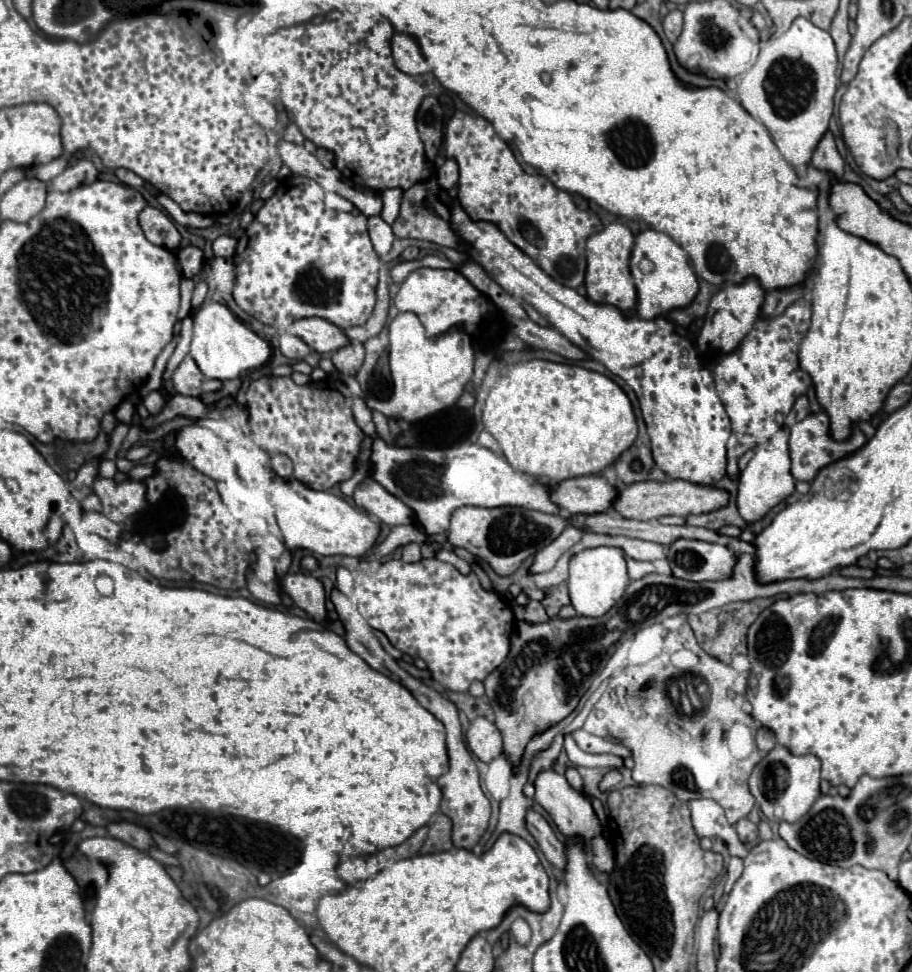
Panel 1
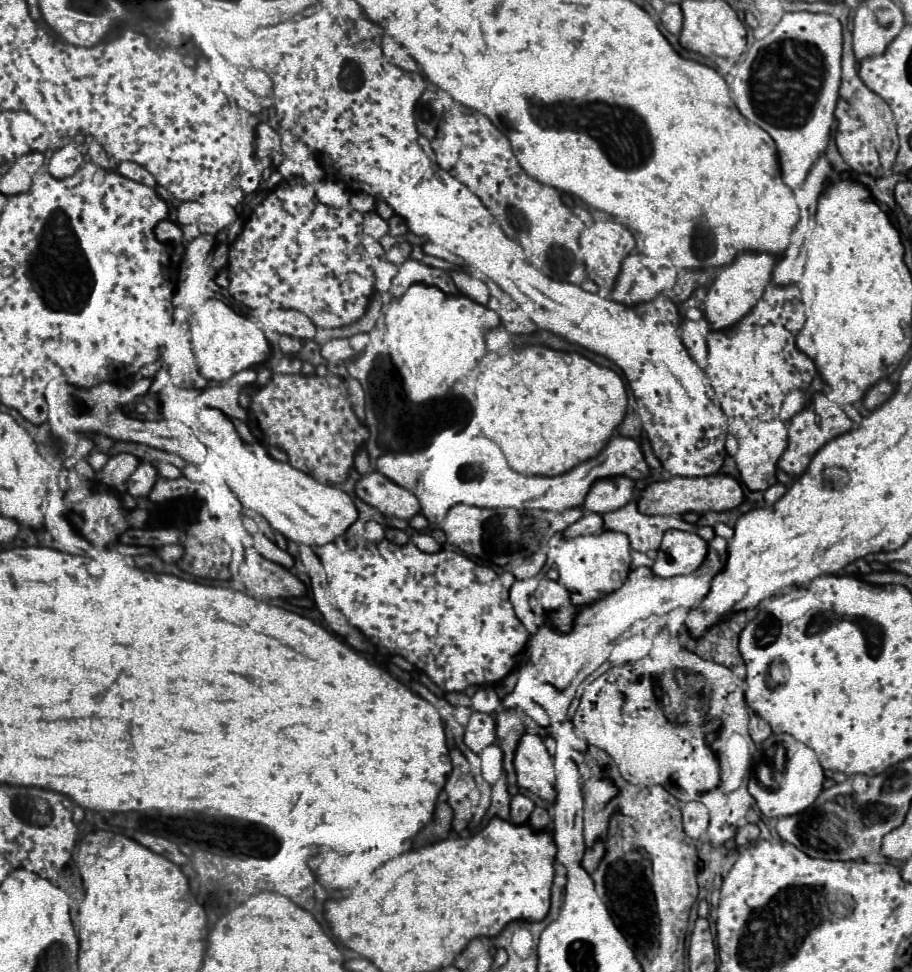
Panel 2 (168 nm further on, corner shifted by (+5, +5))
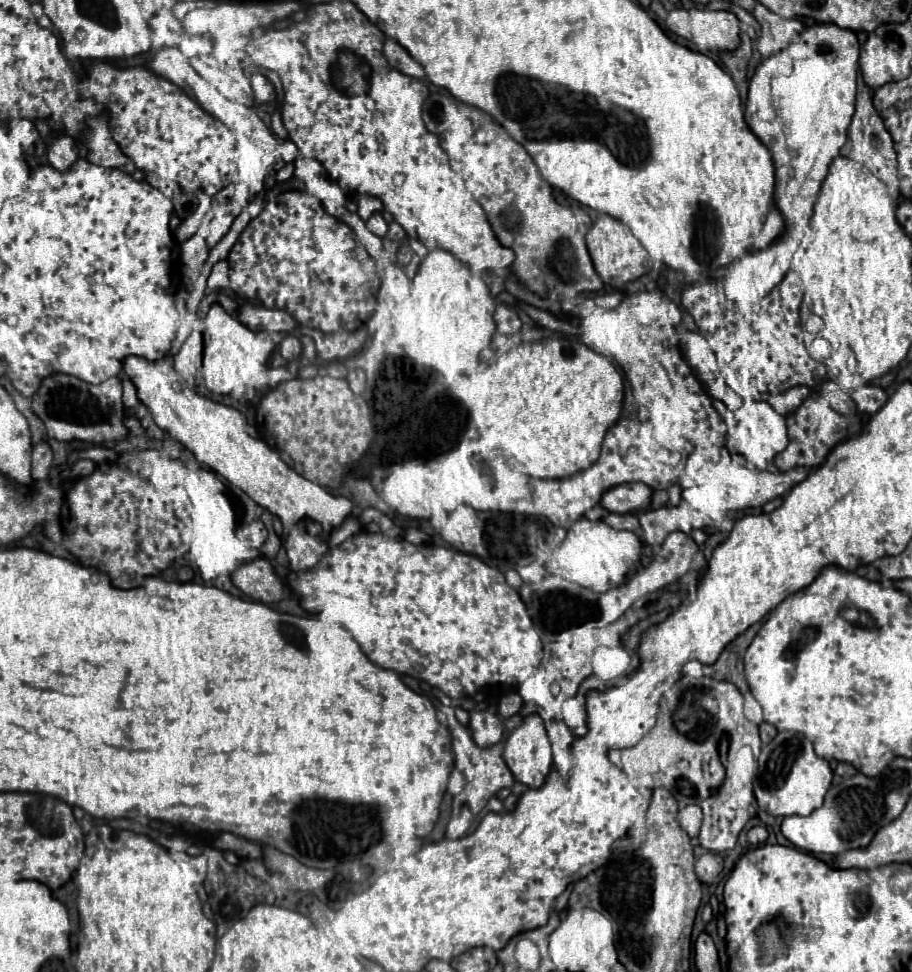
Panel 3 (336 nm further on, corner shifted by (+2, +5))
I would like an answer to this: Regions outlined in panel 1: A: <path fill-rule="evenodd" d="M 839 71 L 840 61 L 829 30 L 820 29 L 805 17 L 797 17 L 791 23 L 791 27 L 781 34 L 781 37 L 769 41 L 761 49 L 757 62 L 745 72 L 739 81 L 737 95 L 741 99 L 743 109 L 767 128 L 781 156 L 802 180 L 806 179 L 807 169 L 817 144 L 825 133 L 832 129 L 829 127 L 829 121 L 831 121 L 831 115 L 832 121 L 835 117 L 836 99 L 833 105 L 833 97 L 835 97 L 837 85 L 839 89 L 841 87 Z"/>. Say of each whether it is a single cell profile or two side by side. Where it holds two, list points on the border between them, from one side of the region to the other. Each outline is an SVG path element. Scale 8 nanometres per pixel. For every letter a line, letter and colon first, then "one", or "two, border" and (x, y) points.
A: one

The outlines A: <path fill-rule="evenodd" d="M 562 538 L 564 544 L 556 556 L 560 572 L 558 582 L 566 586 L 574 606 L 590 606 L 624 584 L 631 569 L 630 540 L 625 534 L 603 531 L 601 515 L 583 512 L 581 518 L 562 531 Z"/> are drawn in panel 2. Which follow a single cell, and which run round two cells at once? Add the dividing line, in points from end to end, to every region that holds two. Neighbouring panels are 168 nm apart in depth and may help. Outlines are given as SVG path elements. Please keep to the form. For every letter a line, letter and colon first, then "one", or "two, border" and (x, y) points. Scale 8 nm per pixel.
A: two, border (602, 531), (577, 535), (564, 540)

